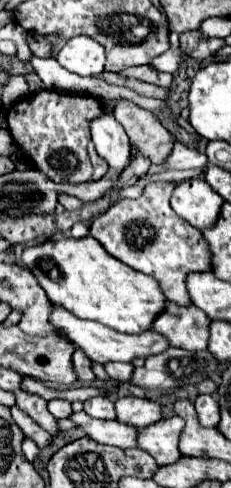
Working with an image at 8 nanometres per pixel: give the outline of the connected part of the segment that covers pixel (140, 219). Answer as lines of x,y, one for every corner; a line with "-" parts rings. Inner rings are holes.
154,182
148,184
138,200
120,200
100,214
92,226
90,236
94,236
108,254
124,262
126,266
156,278
168,300
190,306
190,294
186,290
186,276
190,272
210,272
212,252
202,232
182,220
170,208
170,196
174,182

